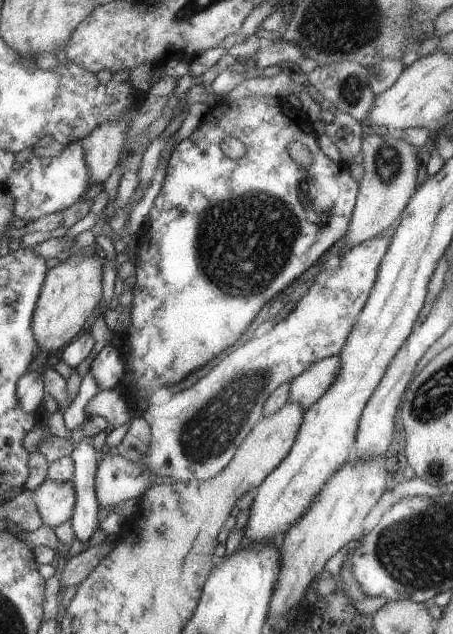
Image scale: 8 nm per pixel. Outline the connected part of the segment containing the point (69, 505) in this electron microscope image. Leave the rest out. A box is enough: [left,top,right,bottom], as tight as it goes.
[34,478,76,528]

